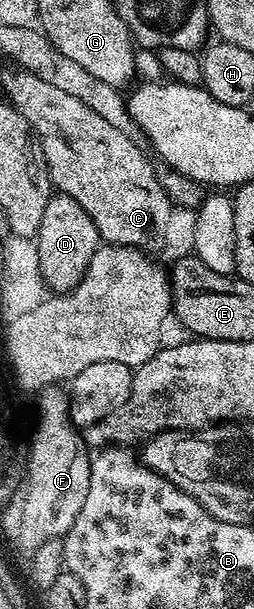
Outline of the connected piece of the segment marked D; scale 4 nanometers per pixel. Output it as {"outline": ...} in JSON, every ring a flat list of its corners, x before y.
{"outline":[[55,192,48,199,48,207,44,207,44,219,40,219,36,244,39,267,46,287,61,295,75,289,80,283,92,255,99,247,100,238,96,223,92,223,88,211,84,211,76,199]]}

